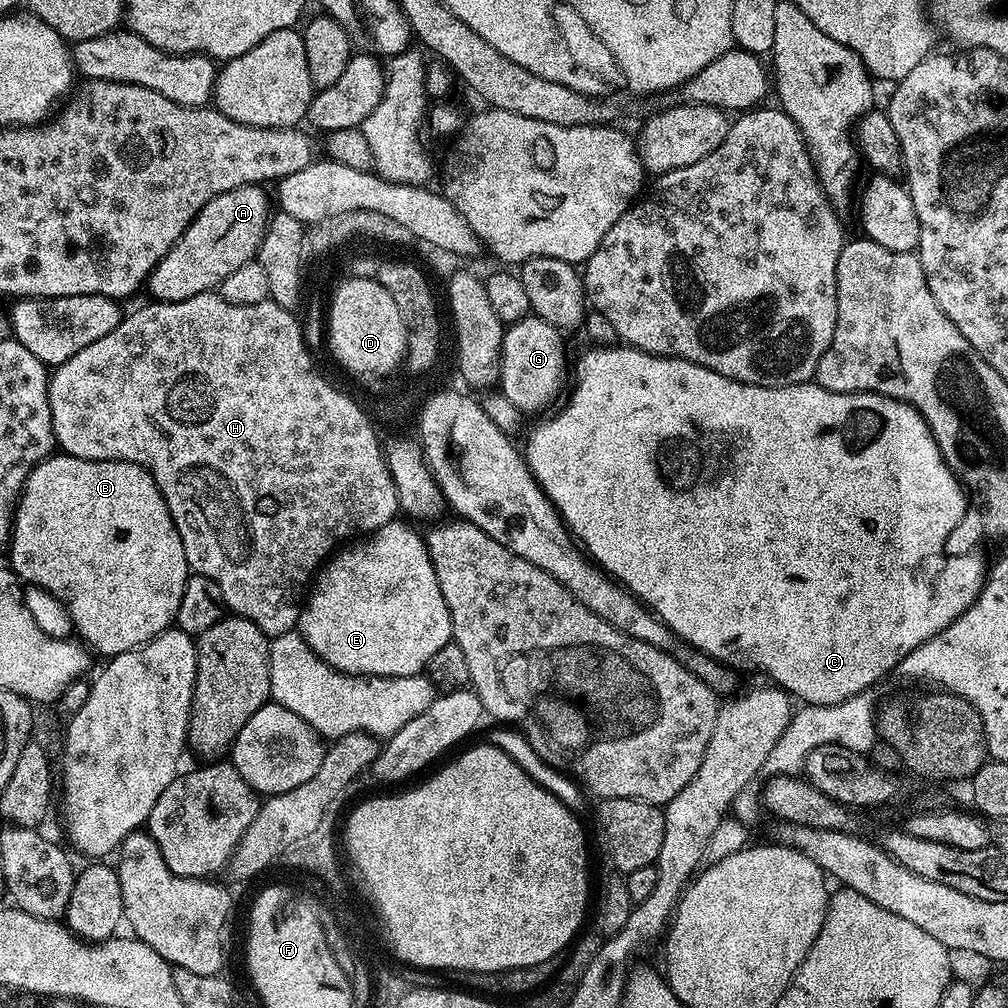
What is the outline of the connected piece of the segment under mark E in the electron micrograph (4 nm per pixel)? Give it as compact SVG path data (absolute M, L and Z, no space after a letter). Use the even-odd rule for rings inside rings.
M397 518L391 520L386 526L382 526L377 532L369 532L363 538L341 547L317 571L306 595L302 601L300 610L300 623L298 631L300 637L318 654L331 668L337 668L340 672L349 672L352 676L419 676L427 669L438 650L452 640L452 623L450 622L450 610L446 606L446 598L442 598L442 590L438 586L438 574L434 574L432 559L428 553L428 546L423 535L420 536L411 528L411 523Z

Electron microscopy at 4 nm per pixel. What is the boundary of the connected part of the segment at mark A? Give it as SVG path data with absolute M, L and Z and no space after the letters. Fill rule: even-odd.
M243 184L234 190L226 190L226 194L218 194L202 206L202 210L192 220L190 226L178 238L174 246L165 254L158 266L148 275L146 292L153 301L182 302L186 298L194 298L200 292L211 292L219 289L222 278L227 278L231 272L238 270L238 266L246 266L246 262L257 259L260 243L268 225L270 196L259 184Z

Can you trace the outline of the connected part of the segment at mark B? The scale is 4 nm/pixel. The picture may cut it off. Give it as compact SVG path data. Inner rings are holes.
M53 454L34 466L32 473L26 478L24 488L20 492L20 500L16 503L16 515L12 517L12 543L10 545L10 567L25 585L33 584L44 592L49 592L56 600L64 603L72 624L76 627L75 635L97 657L111 658L140 648L146 642L153 640L159 632L167 632L173 627L178 614L178 602L182 602L182 590L186 586L190 569L186 562L186 550L182 550L182 538L176 529L174 518L166 506L164 496L158 490L154 478L148 469L131 464L125 460L83 460L63 454Z

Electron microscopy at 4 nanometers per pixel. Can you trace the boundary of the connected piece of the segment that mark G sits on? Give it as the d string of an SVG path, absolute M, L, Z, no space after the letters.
M535 314L504 329L498 388L523 414L536 412L539 408L551 409L557 403L556 395L565 391L564 340L560 336L563 336L561 329Z

